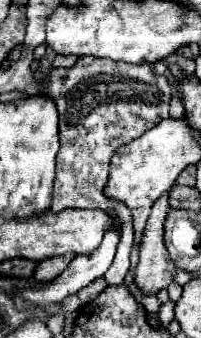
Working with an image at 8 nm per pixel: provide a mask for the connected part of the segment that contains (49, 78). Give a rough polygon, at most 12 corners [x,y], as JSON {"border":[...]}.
{"border":[[80,57],[38,95],[60,115],[52,211],[114,209],[114,151],[168,119],[150,63]]}

